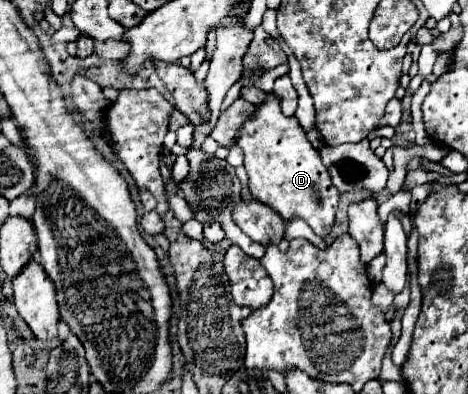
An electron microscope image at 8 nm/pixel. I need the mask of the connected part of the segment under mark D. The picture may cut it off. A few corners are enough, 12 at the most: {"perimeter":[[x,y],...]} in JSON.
{"perimeter":[[275,94],[239,146],[253,198],[325,238],[339,190]]}

